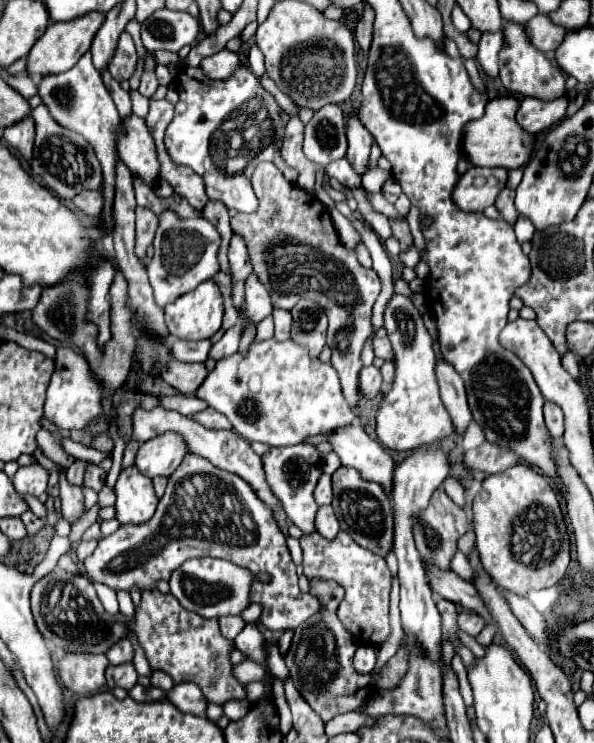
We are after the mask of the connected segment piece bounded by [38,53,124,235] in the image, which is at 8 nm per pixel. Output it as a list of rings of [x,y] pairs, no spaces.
[[[82,55],[82,59],[64,73],[56,75],[42,75],[38,81],[38,95],[42,97],[42,103],[48,107],[50,115],[60,123],[62,127],[68,127],[70,131],[80,133],[84,139],[88,139],[90,147],[94,147],[94,153],[102,165],[102,197],[104,207],[98,215],[98,229],[102,235],[110,235],[114,231],[114,219],[112,219],[112,199],[116,193],[116,163],[118,163],[118,135],[124,131],[122,117],[118,115],[114,101],[108,93],[108,89],[102,83],[100,73],[92,65],[92,55]]]

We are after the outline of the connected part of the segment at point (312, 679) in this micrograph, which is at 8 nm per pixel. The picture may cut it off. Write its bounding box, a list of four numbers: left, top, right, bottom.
[286,579,408,721]

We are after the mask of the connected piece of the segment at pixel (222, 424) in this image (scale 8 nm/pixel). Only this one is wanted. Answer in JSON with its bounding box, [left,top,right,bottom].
[194,407,232,429]

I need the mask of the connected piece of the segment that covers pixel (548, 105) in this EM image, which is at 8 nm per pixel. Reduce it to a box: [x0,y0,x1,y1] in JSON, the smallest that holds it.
[516,95,570,133]

